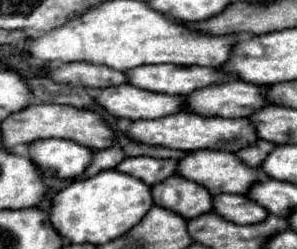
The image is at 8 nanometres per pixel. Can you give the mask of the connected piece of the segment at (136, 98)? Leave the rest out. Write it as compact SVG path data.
M128 83L120 87L104 87L94 91L92 99L116 119L158 119L182 111L184 97L162 95L132 87Z

